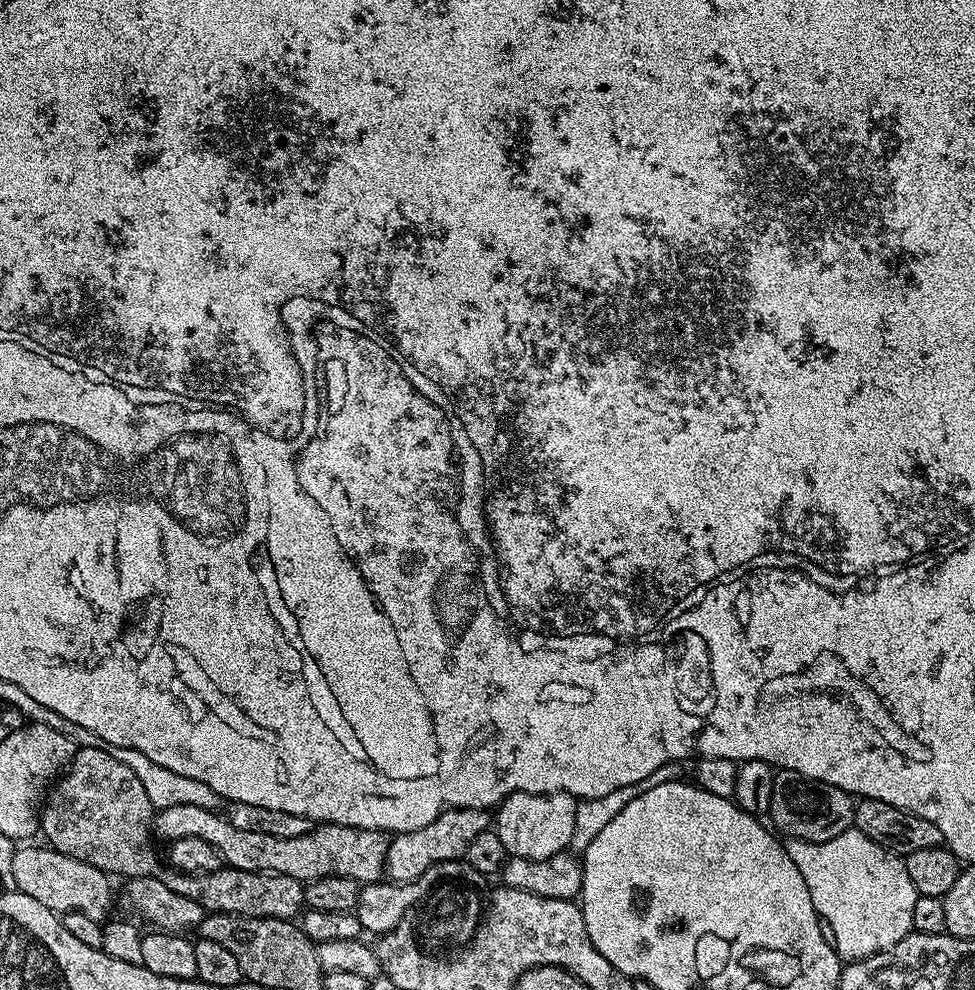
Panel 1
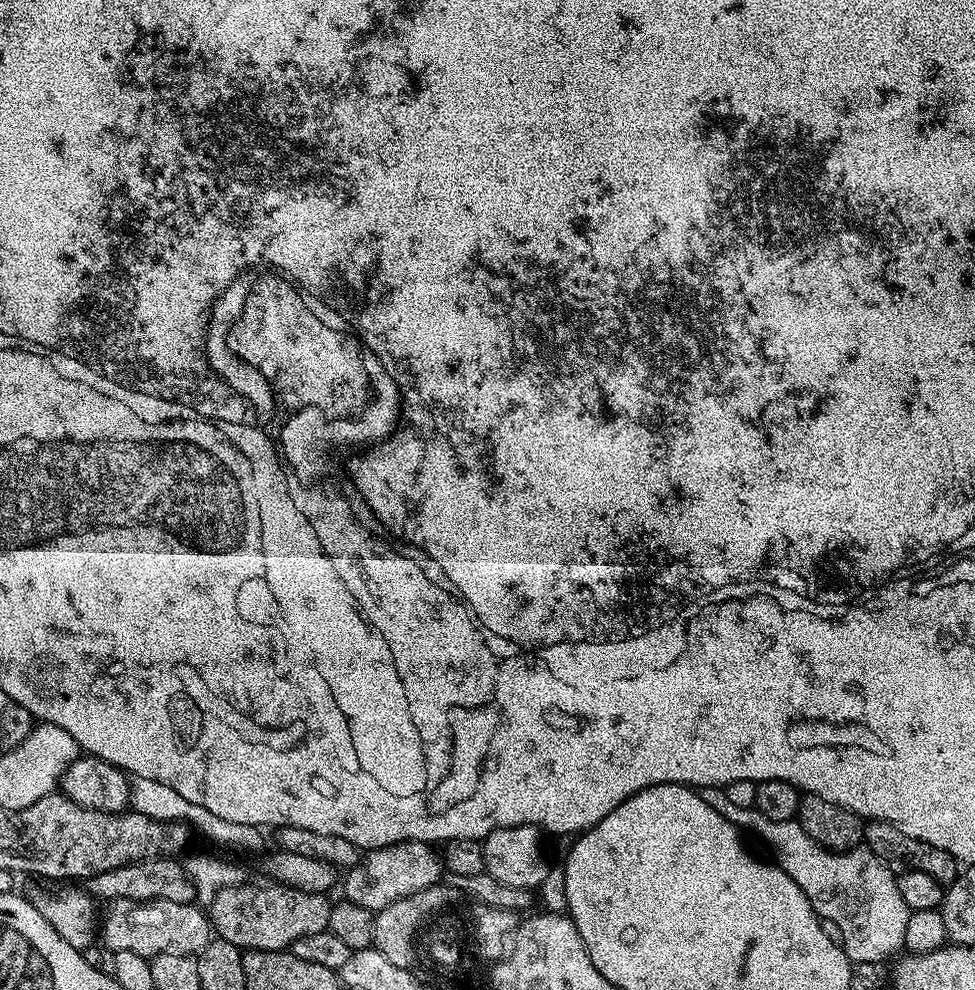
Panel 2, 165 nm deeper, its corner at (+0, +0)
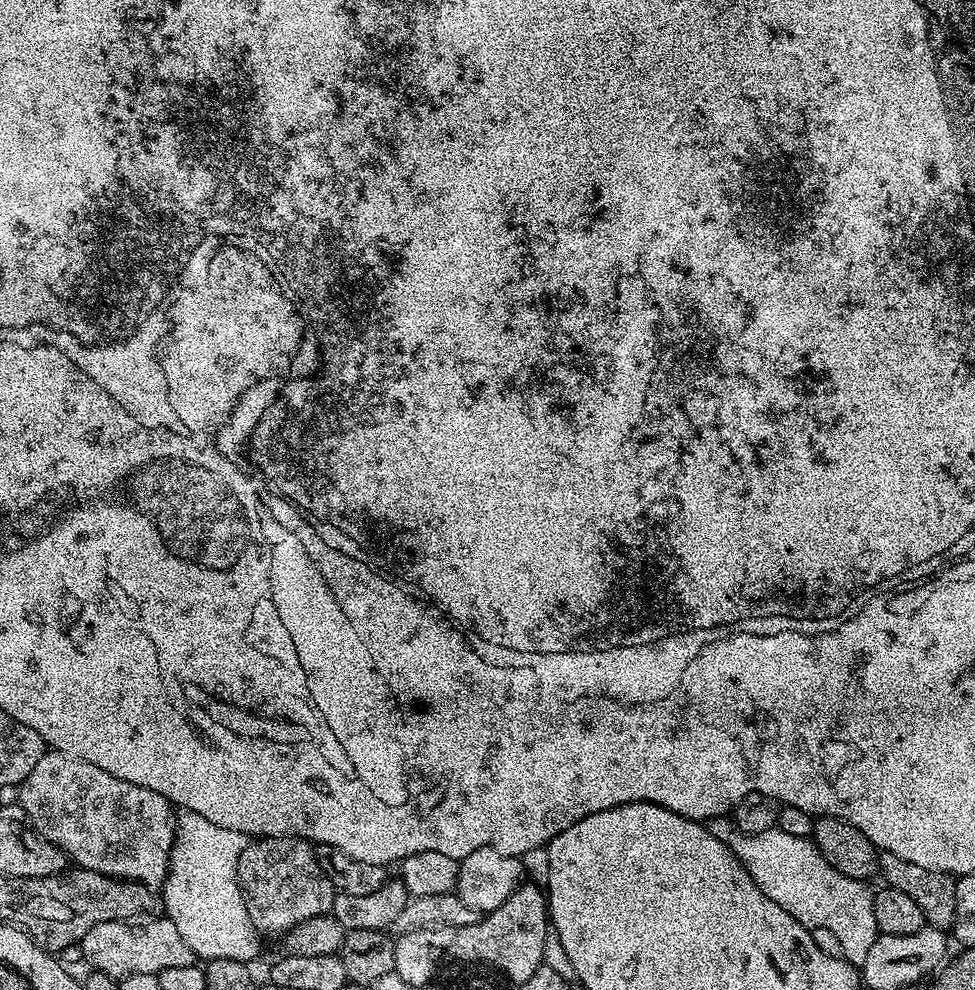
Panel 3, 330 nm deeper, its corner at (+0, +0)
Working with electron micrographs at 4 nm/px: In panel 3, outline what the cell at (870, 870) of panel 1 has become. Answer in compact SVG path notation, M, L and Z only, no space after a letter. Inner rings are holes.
M727 815L714 817L713 820L707 821L706 826L710 830L710 834L714 834L714 838L718 838L718 842L726 845L736 855L738 862L742 862L742 866L750 874L750 878L754 878L758 890L762 890L762 894L766 894L766 898L770 898L770 902L778 902L778 906L782 906L782 910L786 910L786 914L790 914L790 918L794 918L809 930L818 926L822 926L825 930L831 930L842 942L843 959L857 966L864 965L866 954L870 954L870 946L874 946L878 935L874 920L874 902L872 901L874 892L873 889L868 889L869 885L865 881L846 878L846 874L838 874L838 870L834 870L834 866L830 866L830 862L826 862L826 858L822 858L815 843L809 838L786 834L777 827L762 830L762 834L751 836L743 832Z

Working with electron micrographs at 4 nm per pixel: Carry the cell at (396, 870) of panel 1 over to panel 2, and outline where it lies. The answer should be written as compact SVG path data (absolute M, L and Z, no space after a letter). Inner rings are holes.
M407 840L397 844L388 844L385 848L371 849L361 859L360 863L347 869L342 876L342 888L344 884L343 899L354 902L354 906L366 906L373 914L381 912L386 906L393 905L400 898L410 898L410 894L418 894L418 890L426 890L426 886L434 886L441 883L446 869L442 863L442 856L433 845L424 844L421 840Z

